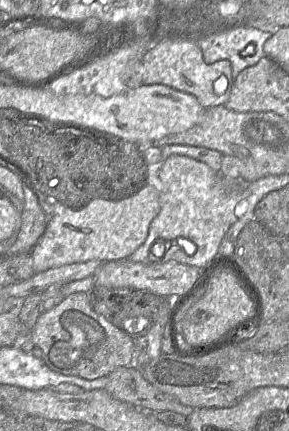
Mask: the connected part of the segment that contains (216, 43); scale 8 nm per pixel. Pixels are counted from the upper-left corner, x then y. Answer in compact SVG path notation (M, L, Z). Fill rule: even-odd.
M183 21L183 22L191 22L195 26L192 33L186 33L186 34L195 37L198 40L198 42L199 42L198 44L202 51L203 60L205 61L205 63L212 64L219 60L228 60L231 63L232 74L233 74L234 78L242 70L244 70L247 67L255 65L261 58L265 57L265 53L263 51L264 43L273 35L271 32L262 31L262 30L252 28L252 27L238 27L236 29L233 29L233 30L227 31L227 32L215 31L212 29L208 29L208 28L201 30L200 24L194 22L194 21ZM249 44L254 44L255 51L252 55L243 56L242 51L245 50Z

